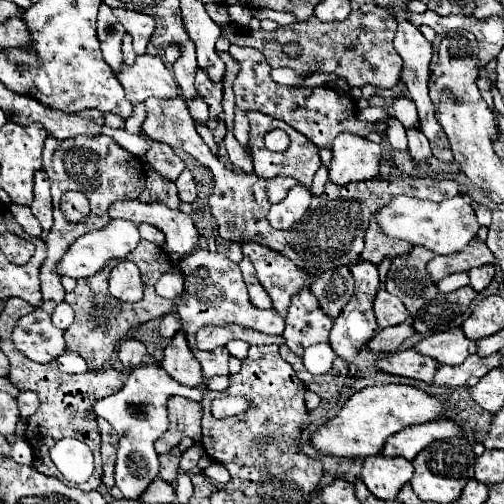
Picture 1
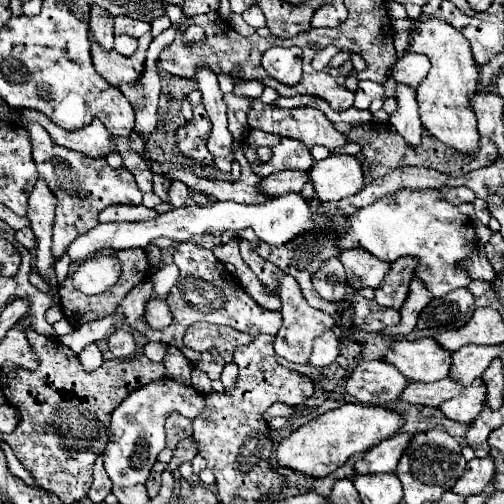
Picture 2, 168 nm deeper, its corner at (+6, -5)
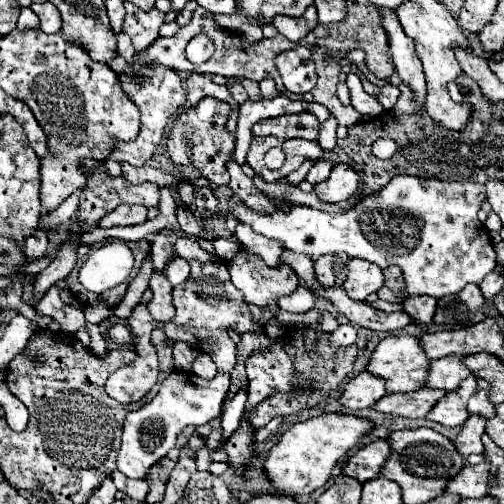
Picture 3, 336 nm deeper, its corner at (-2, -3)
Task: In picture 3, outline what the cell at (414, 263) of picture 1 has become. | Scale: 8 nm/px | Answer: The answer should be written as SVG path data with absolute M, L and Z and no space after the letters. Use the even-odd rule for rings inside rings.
M388 266L382 272L384 272L384 284L376 292L378 298L386 300L386 302L404 302L408 298L408 294L404 290L402 270L398 266Z

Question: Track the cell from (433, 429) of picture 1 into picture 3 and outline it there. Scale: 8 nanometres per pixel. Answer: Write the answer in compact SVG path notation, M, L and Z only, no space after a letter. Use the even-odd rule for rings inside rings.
M376 440L372 444L366 444L348 458L344 474L364 484L366 480L378 476L382 464L388 460L388 454L390 454L390 444L386 440Z

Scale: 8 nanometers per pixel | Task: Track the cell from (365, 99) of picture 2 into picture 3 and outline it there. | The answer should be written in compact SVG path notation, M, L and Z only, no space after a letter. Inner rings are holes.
M351 73L347 75L346 85L348 86L348 90L350 90L350 102L352 102L352 106L354 106L360 114L378 116L378 114L384 110L374 96L370 96L370 94L364 92L362 82L360 82L356 74Z

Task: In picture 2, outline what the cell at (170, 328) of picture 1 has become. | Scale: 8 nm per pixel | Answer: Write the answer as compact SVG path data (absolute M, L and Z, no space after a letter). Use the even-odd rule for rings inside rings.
M150 298L148 300L148 304L146 304L146 322L154 330L168 328L168 324L172 322L172 312L170 312L166 300L162 300L162 298Z

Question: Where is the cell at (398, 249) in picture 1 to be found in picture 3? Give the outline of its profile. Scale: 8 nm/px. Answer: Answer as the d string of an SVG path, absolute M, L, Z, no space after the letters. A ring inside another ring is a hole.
M352 258L348 262L348 274L346 274L346 280L344 280L342 288L350 294L352 300L362 302L362 300L366 300L368 294L378 292L382 282L384 282L382 268L378 268L372 262Z

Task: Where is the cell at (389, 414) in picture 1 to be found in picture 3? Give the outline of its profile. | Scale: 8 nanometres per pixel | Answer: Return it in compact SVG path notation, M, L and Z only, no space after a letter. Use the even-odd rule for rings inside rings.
M320 414L286 430L268 452L262 468L268 474L268 480L272 482L272 488L278 496L296 498L302 494L310 494L326 484L338 460L344 458L348 450L352 450L360 442L360 438L370 432L370 428L372 424L364 418L348 414Z

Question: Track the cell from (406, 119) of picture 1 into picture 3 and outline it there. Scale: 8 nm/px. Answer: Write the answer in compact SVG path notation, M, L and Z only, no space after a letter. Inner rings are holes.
M386 84L386 86L378 88L378 96L376 96L376 100L378 100L386 110L390 110L390 108L396 104L398 96L400 96L400 90L398 90L396 86L392 86L392 84Z

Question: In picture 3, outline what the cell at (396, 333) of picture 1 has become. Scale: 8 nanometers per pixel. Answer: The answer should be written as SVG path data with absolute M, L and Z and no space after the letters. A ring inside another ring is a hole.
M410 296L404 300L404 310L416 324L430 324L436 310L436 298L432 296Z

